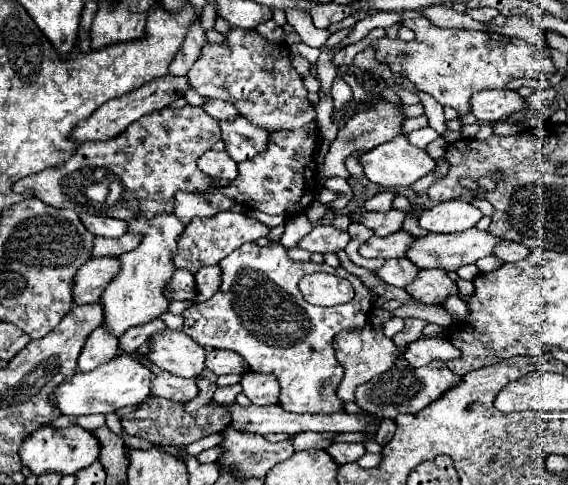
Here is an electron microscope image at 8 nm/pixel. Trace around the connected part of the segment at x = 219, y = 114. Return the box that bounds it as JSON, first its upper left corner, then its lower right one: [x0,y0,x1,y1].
[202,98,238,120]

